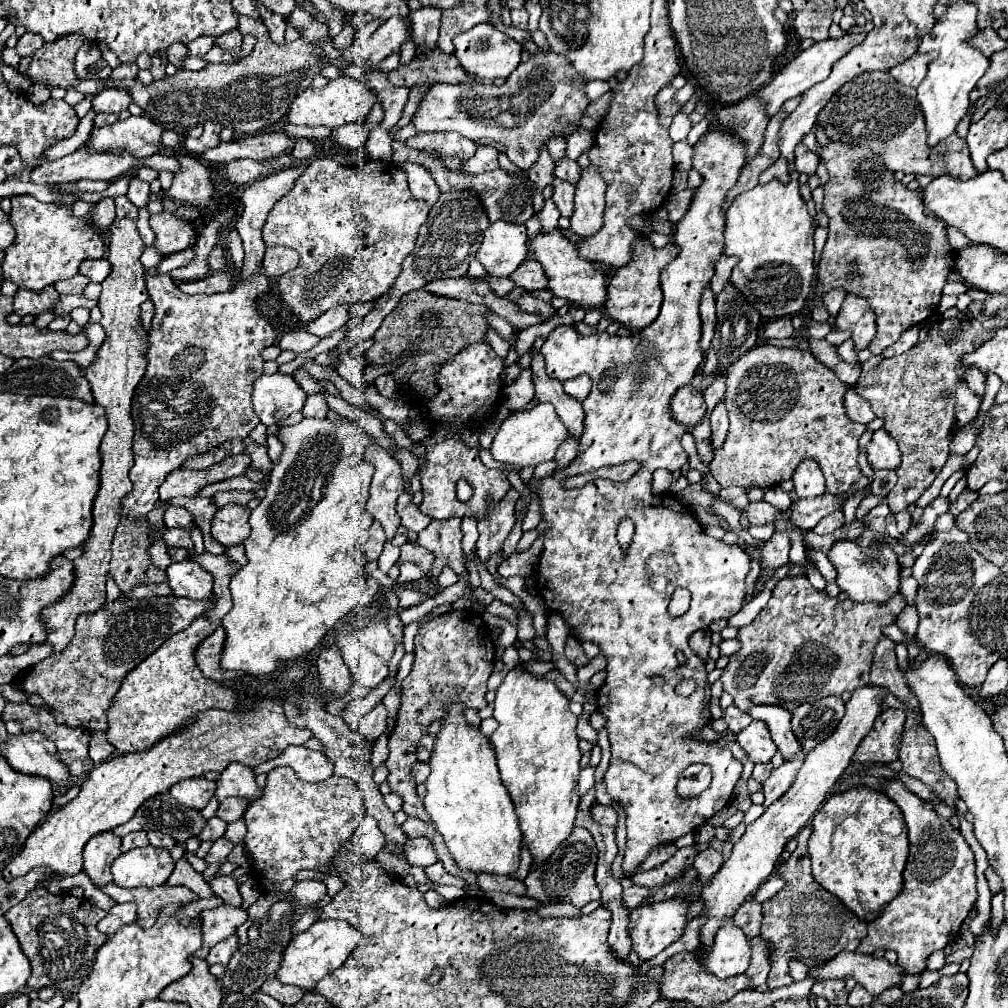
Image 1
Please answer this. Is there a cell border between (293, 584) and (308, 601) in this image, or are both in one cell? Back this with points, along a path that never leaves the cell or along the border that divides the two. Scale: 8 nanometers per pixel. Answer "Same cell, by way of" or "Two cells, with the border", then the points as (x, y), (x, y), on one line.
Same cell, by way of (307, 587)

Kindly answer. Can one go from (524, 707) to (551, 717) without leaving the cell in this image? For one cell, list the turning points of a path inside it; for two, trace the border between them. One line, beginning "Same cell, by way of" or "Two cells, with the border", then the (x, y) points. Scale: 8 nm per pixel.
Same cell, by way of (537, 719)

